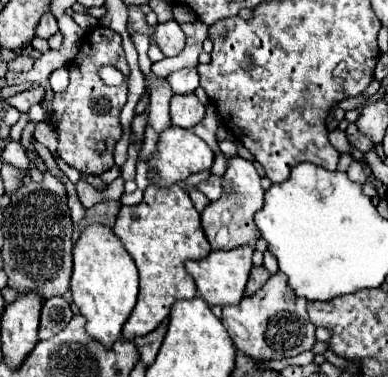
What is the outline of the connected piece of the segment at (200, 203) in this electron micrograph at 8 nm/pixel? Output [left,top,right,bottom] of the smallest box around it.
[186,174,210,214]

